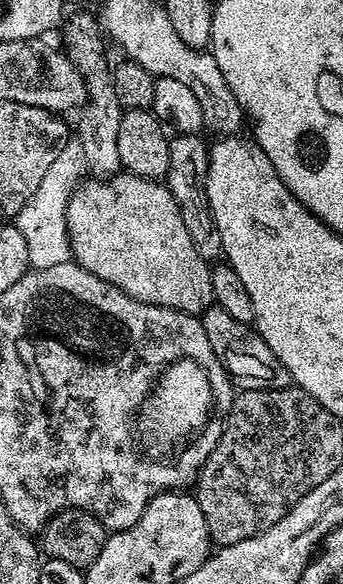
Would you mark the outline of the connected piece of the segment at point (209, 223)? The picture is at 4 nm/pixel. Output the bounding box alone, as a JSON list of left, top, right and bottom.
[164,135,223,259]

